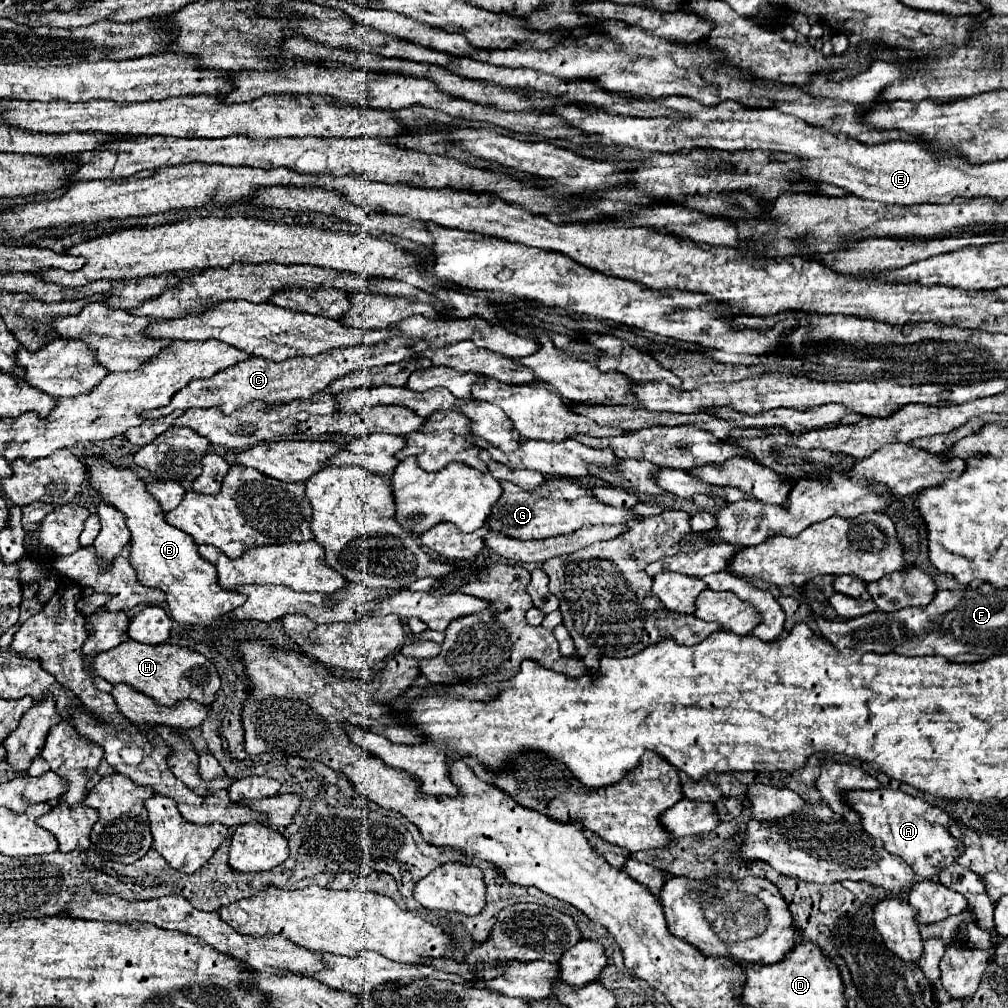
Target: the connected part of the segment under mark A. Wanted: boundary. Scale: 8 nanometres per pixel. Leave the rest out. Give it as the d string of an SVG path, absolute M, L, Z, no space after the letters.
M884 787L876 791L852 791L844 797L846 803L860 813L864 831L878 837L888 853L902 857L920 879L936 879L942 867L952 865L954 859L962 855L962 841L950 833L950 827L956 825L956 821L918 797Z

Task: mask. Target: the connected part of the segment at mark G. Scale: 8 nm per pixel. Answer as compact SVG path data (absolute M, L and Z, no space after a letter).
M546 477L544 485L540 485L534 491L524 491L510 481L500 481L500 485L502 485L502 497L492 507L486 525L496 533L506 533L508 537L514 539L546 539L546 537L572 533L586 525L612 525L612 523L626 523L630 519L636 519L624 507L610 507L598 503L592 497L592 493L584 489L588 485L582 485L578 481Z

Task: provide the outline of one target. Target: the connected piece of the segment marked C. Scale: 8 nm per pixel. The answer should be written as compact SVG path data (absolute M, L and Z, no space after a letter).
M358 345L356 349L332 349L330 353L322 353L318 357L294 357L286 359L282 363L274 363L270 359L262 357L252 357L248 361L242 361L230 369L224 369L222 373L216 373L210 379L198 379L190 381L184 389L180 389L166 407L154 409L146 413L144 419L158 419L166 417L176 409L208 409L208 407L218 407L224 415L230 415L242 405L262 401L266 405L284 405L290 401L308 401L314 393L324 391L332 379L338 379L350 371L358 369L370 369L380 365L380 345Z

